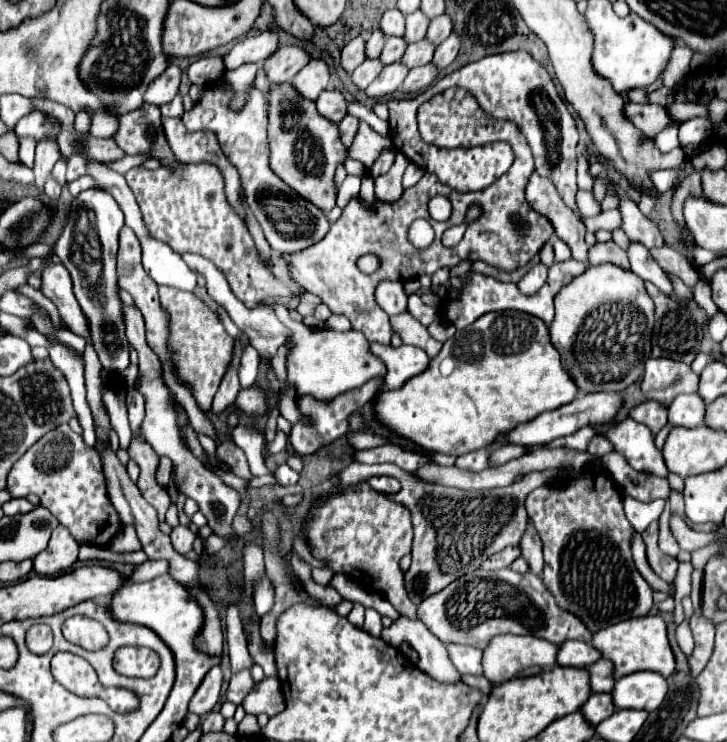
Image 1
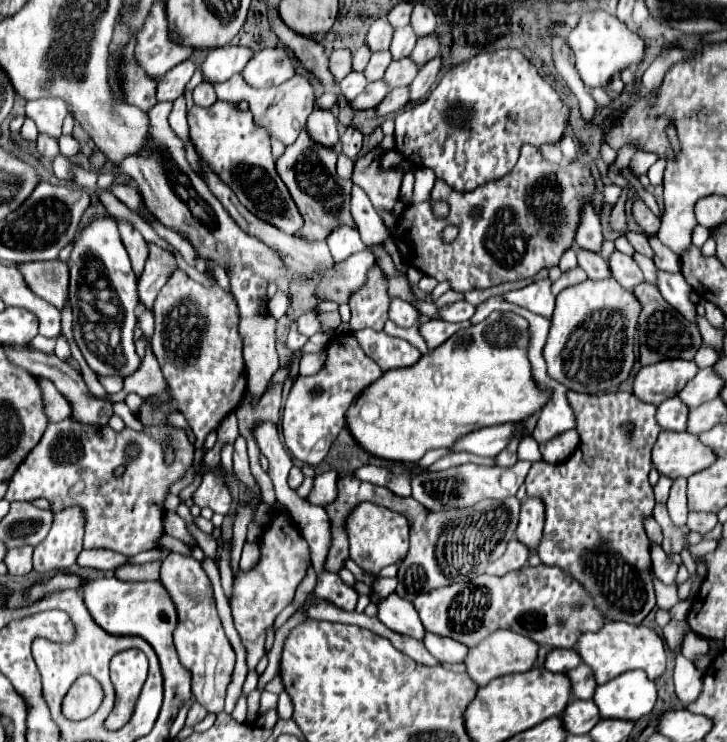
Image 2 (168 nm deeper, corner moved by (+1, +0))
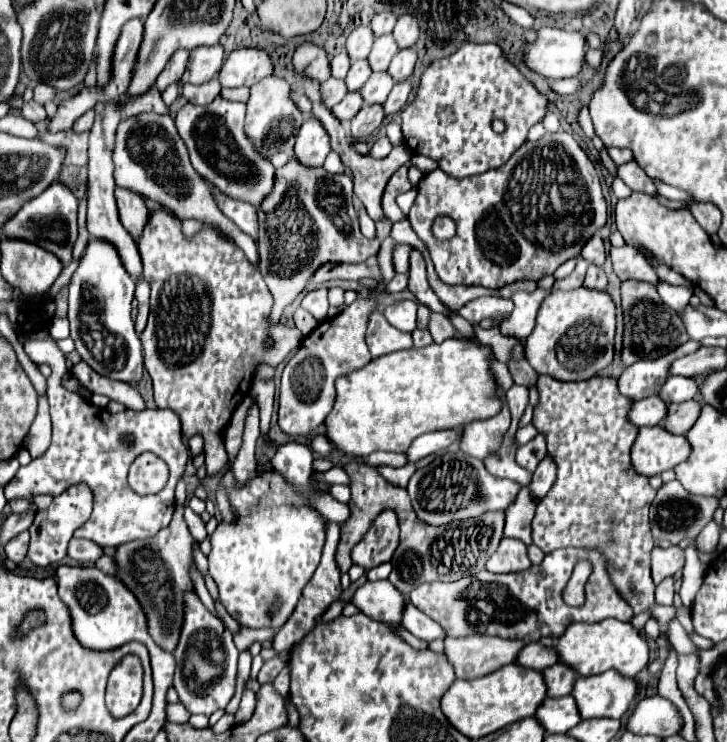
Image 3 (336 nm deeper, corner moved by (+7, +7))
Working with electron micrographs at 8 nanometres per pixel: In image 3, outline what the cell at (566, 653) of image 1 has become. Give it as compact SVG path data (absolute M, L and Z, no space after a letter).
M533 642L533 644L525 644L525 648L521 648L515 662L523 668L543 670L543 668L549 668L549 666L557 664L559 658L557 658L557 652L553 648L547 648L539 642Z

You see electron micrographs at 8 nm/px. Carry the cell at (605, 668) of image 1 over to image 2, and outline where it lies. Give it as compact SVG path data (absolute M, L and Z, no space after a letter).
M585 663L571 669L571 673L567 673L567 675L571 679L571 689L577 699L593 699L595 687L597 687L595 673Z

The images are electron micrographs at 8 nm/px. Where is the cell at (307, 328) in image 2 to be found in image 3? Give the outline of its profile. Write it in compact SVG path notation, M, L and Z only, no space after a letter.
M315 288L311 292L307 292L307 296L303 298L301 306L305 310L309 310L319 322L327 318L327 310L329 310L329 302L327 302L327 288Z

